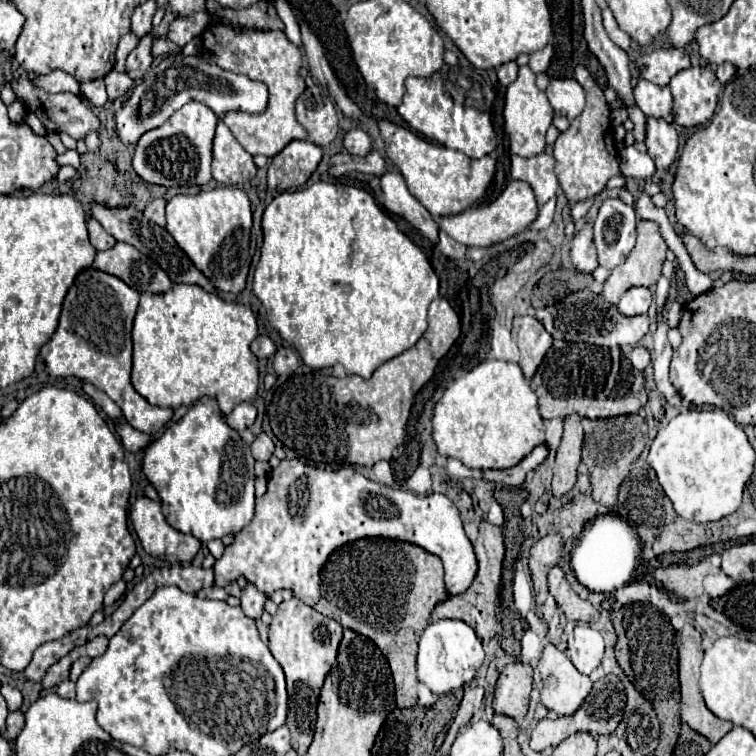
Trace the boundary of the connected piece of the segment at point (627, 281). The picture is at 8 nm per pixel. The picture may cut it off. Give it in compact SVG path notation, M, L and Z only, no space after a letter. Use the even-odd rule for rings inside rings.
M638 221L638 241L636 247L632 249L632 253L626 257L626 261L622 265L618 265L610 277L604 283L602 289L602 297L604 301L608 301L610 305L616 305L620 301L620 297L630 289L630 287L652 287L656 285L658 277L662 275L662 263L666 259L666 243L660 235L660 229L654 221Z

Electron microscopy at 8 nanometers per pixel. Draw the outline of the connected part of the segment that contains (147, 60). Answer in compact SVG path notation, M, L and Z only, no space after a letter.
M144 35L138 43L138 47L128 55L126 59L126 73L138 81L144 77L144 73L148 71L148 67L152 65L152 35Z

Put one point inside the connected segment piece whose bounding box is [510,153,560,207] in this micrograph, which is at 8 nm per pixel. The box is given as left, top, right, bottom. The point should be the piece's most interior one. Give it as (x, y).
(538, 171)

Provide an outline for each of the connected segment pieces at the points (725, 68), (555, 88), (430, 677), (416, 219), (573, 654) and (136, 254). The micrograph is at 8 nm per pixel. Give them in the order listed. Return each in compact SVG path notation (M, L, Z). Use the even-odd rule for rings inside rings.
M722 63L722 65L718 65L716 77L718 77L718 81L720 81L722 85L726 85L726 83L734 77L734 65L732 65L732 63Z
M552 79L546 89L554 115L576 119L584 109L584 89L576 79Z
M440 619L430 623L418 643L418 679L436 695L460 689L472 681L484 661L484 649L470 625L458 619Z
M392 171L392 173L384 173L380 181L382 181L382 195L384 195L386 211L404 217L424 237L438 243L440 225L434 221L428 209L408 191L404 177L398 171Z
M576 625L572 635L568 637L566 655L580 673L590 675L600 665L604 655L602 633L592 629L590 625Z
M116 243L112 249L100 251L94 259L94 267L120 277L140 293L166 293L172 287L168 275L150 257L128 243Z

